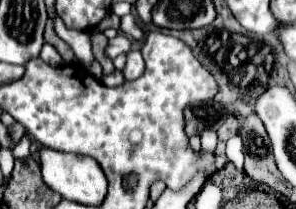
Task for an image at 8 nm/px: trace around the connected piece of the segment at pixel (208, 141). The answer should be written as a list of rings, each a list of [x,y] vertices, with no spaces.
[[[207,129],[207,131],[201,135],[201,149],[207,151],[207,153],[213,153],[213,151],[215,151],[215,145],[217,145],[217,133]]]

